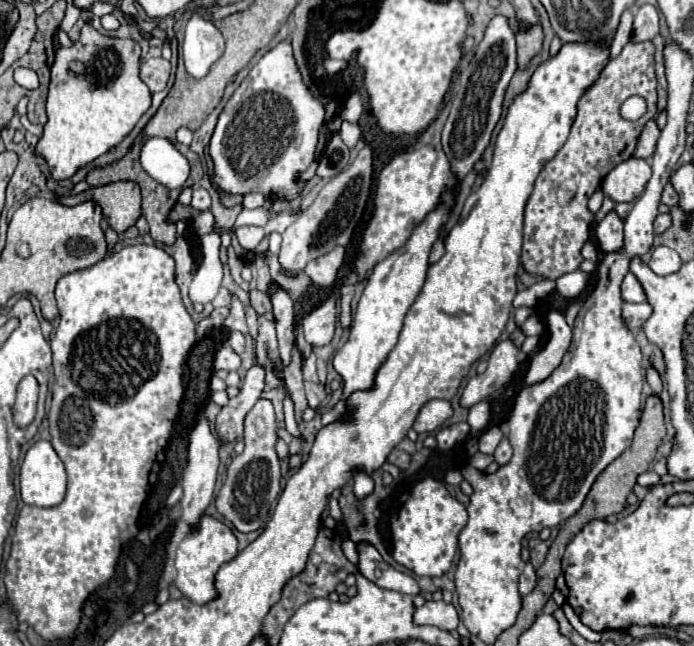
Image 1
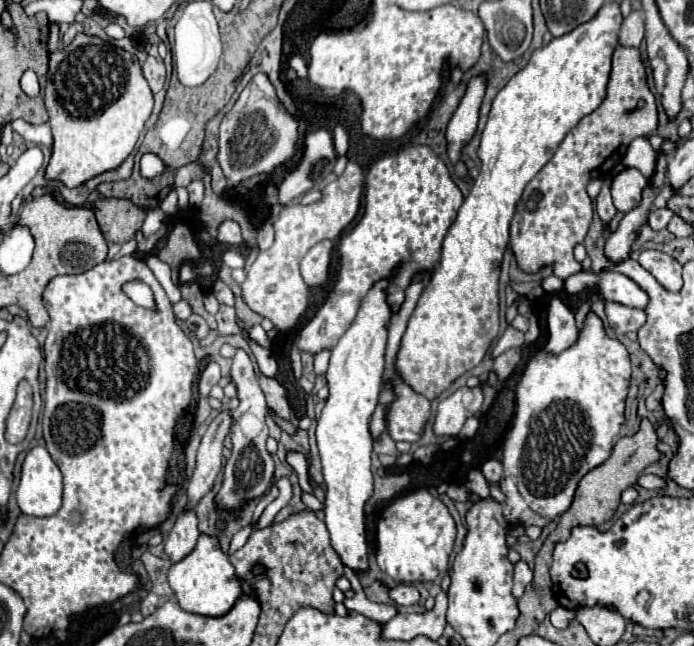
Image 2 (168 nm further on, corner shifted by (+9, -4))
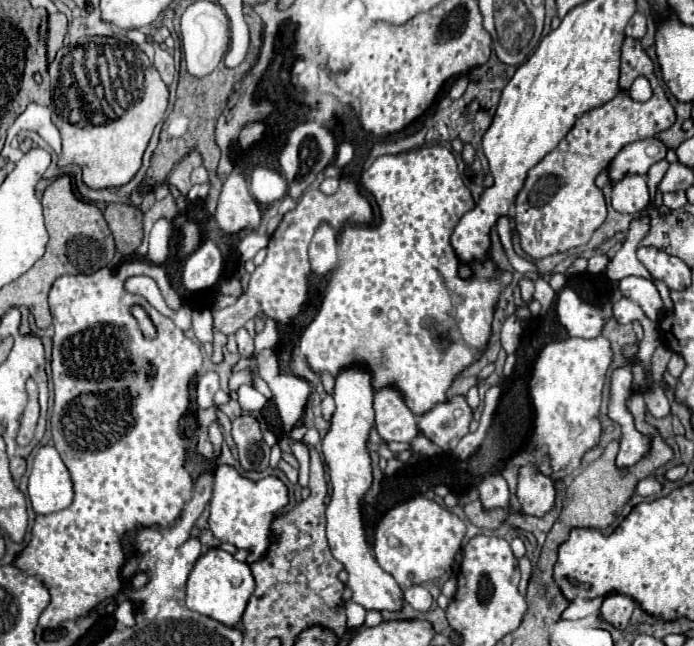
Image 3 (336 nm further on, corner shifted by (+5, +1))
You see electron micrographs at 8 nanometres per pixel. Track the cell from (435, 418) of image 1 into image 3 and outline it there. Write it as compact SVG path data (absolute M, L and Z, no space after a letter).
M386 385L376 391L374 411L376 429L382 439L410 443L418 435L418 417L410 413L410 407L394 385Z

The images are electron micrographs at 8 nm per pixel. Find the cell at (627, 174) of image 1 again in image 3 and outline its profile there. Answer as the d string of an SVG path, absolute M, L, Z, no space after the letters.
M644 175L624 177L612 189L612 207L618 213L638 215L642 209L648 207L648 201L650 201L650 195L648 195Z

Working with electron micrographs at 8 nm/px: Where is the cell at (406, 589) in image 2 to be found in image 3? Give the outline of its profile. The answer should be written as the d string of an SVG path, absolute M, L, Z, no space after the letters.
M414 585L408 587L404 591L404 599L416 609L416 611L428 611L432 605L432 595L422 587L422 585Z

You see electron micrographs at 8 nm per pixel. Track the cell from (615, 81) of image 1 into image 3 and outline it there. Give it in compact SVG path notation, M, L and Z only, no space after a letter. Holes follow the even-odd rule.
M626 37L622 45L622 73L618 95L606 105L584 113L572 127L572 131L558 143L558 147L528 171L524 189L518 193L514 209L514 221L522 249L532 259L544 259L548 255L588 243L592 233L606 219L604 195L594 185L596 175L610 165L620 149L634 141L648 139L658 135L660 131L670 129L674 121L674 107L666 99L664 89L654 75L654 65L650 57L644 53L638 39ZM640 75L650 81L654 91L654 95L646 103L634 101L628 95L630 85Z

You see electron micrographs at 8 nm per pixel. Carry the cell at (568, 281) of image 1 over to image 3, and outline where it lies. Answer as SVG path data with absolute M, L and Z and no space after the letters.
M624 277L618 281L618 289L626 299L638 303L652 321L658 321L658 317L664 313L664 303L652 281L644 277Z

